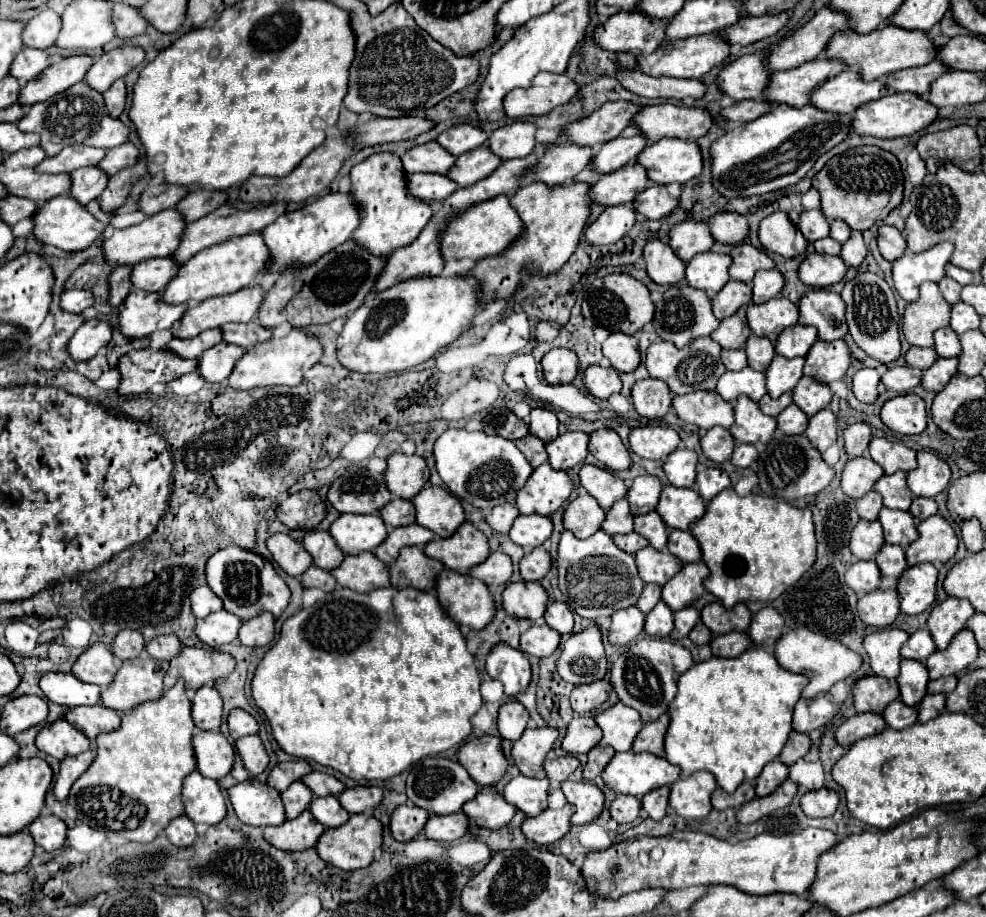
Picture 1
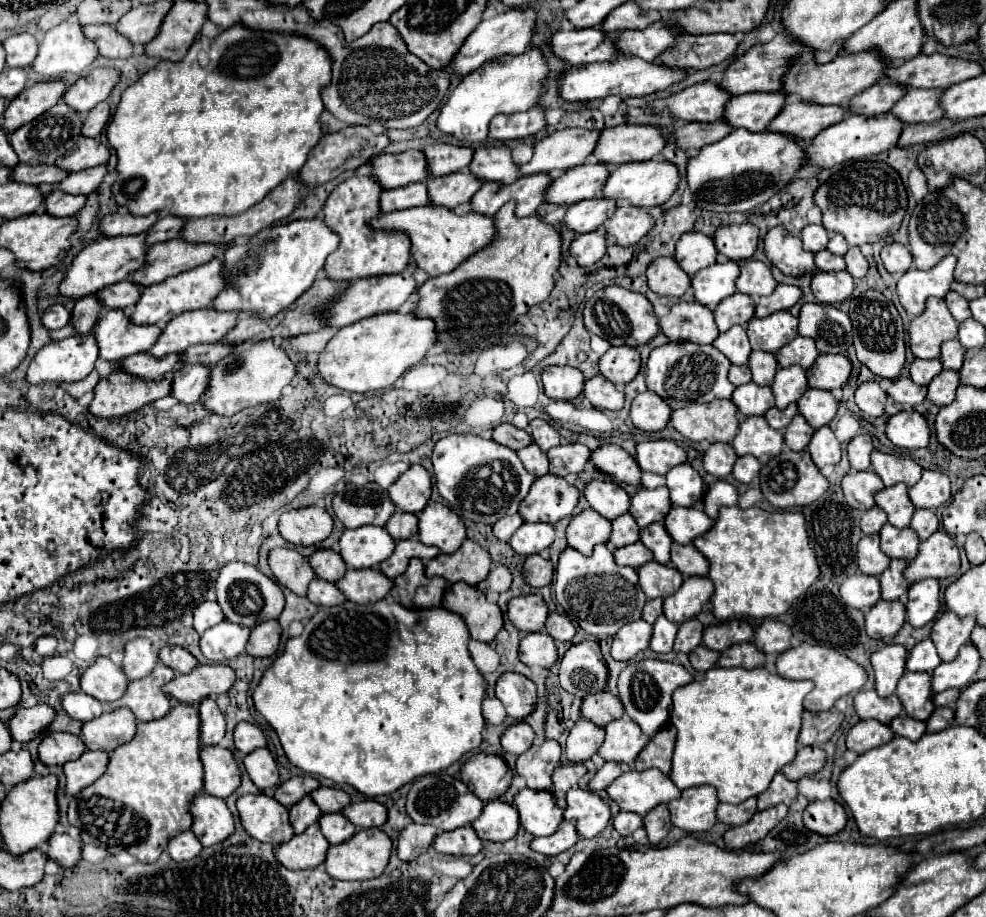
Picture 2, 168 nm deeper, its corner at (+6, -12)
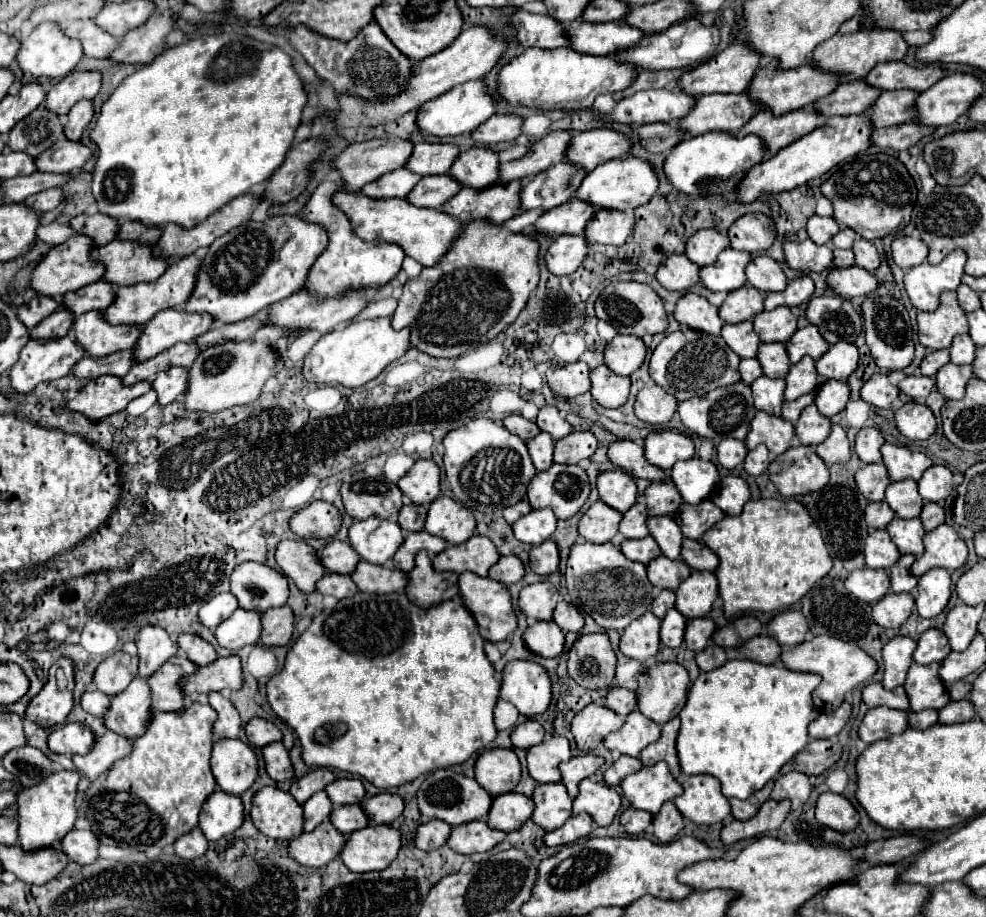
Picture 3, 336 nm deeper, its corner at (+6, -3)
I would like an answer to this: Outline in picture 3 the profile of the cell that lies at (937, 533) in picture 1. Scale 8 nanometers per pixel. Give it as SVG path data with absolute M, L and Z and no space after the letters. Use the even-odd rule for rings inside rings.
M938 525L934 531L924 535L924 555L920 555L914 565L912 573L920 577L928 569L944 567L944 569L958 569L964 565L968 557L966 543L958 537L958 533L950 525Z

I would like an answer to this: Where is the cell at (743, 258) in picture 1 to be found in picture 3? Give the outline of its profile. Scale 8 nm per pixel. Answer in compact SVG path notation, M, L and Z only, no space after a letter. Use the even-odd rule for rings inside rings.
M758 255L748 263L746 277L748 277L748 283L762 293L782 291L788 283L782 267L766 255Z

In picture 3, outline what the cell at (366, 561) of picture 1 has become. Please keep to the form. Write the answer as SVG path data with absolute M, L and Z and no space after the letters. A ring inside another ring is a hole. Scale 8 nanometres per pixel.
M360 561L350 577L362 593L394 593L406 587L406 573L366 561Z

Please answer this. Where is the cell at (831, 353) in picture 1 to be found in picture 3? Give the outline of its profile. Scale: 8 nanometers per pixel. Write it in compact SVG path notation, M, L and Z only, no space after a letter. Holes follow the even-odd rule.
M836 343L816 361L816 371L822 379L846 381L858 365L858 349L852 343Z

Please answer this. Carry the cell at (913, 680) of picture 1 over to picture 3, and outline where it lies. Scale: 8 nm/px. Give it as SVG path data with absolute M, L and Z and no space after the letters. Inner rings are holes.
M912 663L904 683L912 711L942 709L946 703L950 703L950 697L946 695L946 685L942 685L938 669L940 663L930 665Z

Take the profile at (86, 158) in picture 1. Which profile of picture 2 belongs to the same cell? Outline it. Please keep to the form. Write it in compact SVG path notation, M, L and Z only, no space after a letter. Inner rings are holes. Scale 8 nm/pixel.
M16 164L12 168L10 180L22 182L22 184L56 184L56 182L64 180L66 176L68 176L68 172L60 170L58 166L46 166L46 164L38 164L38 166Z

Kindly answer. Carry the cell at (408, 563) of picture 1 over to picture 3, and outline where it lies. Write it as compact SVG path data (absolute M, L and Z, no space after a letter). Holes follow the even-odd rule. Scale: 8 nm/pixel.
M420 551L416 555L416 565L408 573L408 585L406 585L406 597L418 605L418 607L432 607L434 603L442 603L450 597L456 597L458 593L458 575L456 573L438 573L432 569L430 557L426 551Z

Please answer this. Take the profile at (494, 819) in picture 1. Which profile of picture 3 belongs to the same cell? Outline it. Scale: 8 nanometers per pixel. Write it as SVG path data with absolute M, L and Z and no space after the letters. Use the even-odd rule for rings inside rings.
M502 793L492 799L486 823L492 829L508 833L522 827L522 823L532 815L532 809L534 803L530 797L518 793Z

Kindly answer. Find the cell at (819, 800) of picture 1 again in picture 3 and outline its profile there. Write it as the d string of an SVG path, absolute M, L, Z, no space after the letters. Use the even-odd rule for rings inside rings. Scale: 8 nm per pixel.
M822 793L816 803L816 819L836 831L850 831L858 825L858 813L844 795Z

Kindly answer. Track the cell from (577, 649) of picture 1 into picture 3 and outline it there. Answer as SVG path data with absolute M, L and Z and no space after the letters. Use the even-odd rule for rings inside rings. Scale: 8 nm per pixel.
M606 633L580 635L568 651L568 675L586 689L606 689L614 677L616 655Z

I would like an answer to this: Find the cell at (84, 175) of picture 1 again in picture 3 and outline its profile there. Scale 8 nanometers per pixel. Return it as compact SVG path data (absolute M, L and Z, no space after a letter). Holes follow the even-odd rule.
M46 189L46 191L40 191L36 195L30 195L26 199L26 205L40 211L40 213L46 213L46 211L56 209L62 201L64 201L64 191L62 189Z

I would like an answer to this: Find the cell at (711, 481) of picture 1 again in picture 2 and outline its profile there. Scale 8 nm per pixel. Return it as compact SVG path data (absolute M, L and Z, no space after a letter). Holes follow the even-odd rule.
M724 480L712 484L704 496L704 512L712 520L718 518L718 510L722 506L736 506L736 504L738 504L738 490Z

